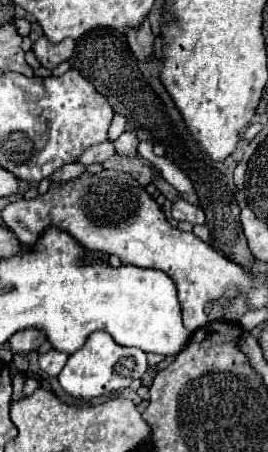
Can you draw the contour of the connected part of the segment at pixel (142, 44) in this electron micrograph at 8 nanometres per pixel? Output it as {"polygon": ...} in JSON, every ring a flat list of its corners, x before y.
{"polygon":[[147,19,139,25,139,29,129,29,129,31,125,31,125,35,127,35,127,43,129,43,131,51,135,53,135,57,145,59,145,57,151,55,155,37,151,33,151,27,149,27]]}

